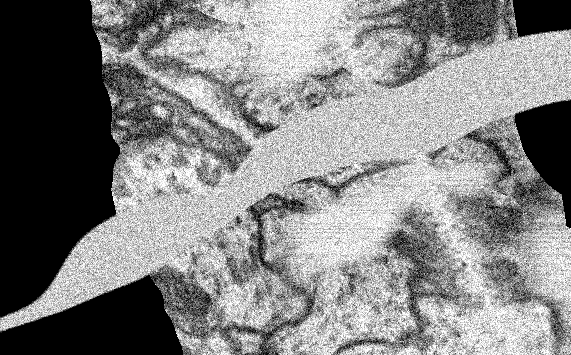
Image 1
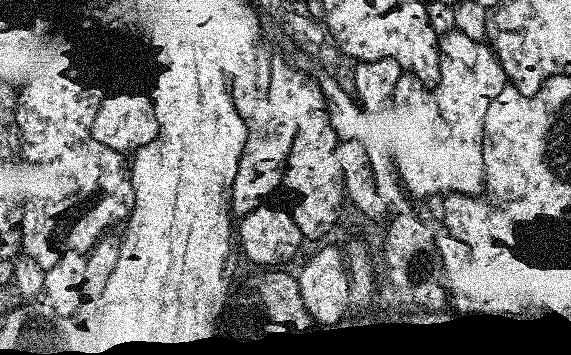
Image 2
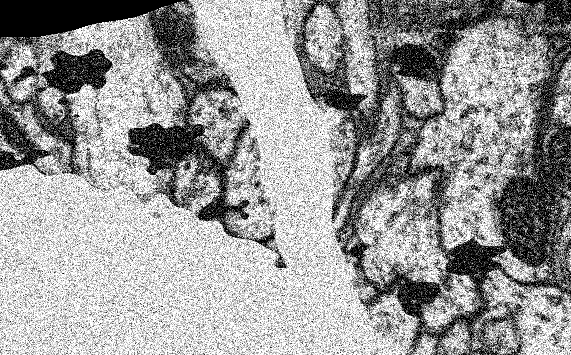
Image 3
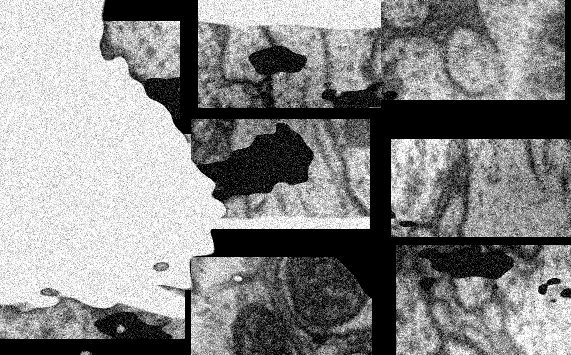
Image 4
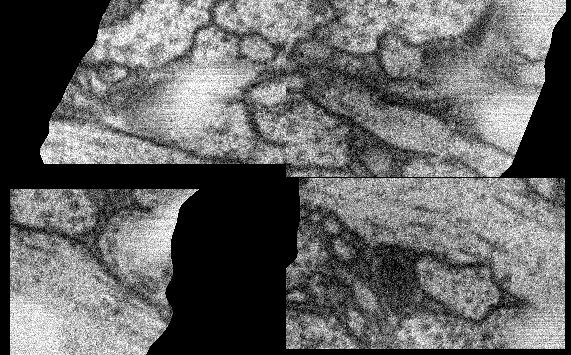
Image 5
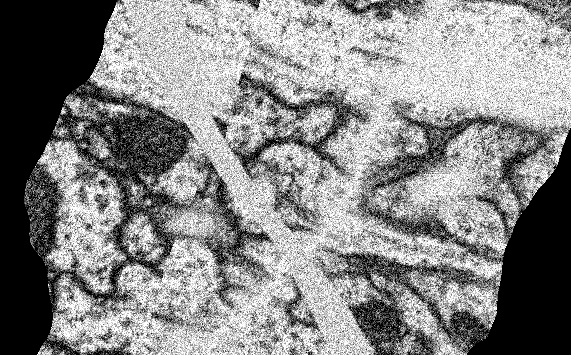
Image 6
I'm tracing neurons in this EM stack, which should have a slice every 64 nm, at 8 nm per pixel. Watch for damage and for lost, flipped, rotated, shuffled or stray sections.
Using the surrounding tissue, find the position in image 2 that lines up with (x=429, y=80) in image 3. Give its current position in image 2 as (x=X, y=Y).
(x=431, y=248)

